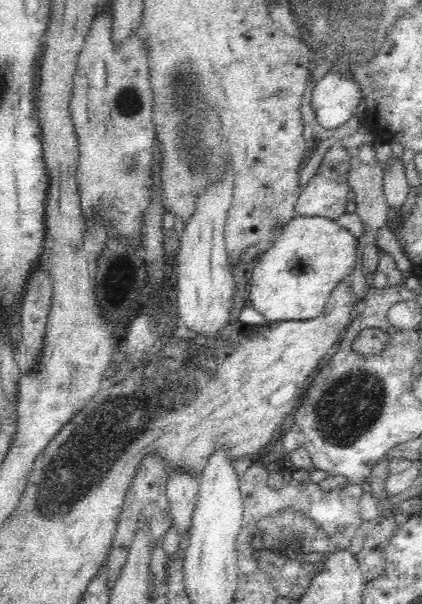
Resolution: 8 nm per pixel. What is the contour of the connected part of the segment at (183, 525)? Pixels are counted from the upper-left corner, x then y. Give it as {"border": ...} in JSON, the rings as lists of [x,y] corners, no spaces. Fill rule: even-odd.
{"border":[[[176,472],[169,476],[166,497],[172,516],[173,529],[181,534],[189,534],[193,513],[199,494],[199,480],[186,472]]]}

